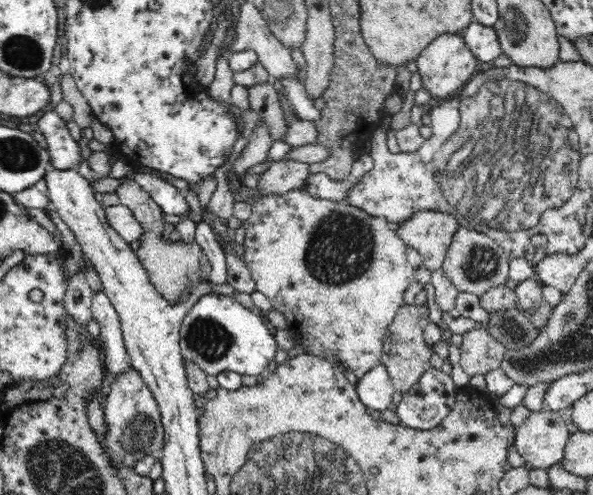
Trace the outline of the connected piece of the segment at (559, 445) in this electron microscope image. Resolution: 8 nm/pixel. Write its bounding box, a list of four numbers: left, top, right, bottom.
[514,410,572,470]

